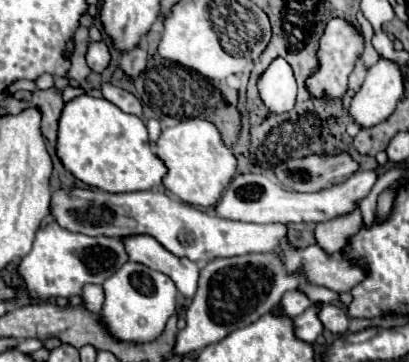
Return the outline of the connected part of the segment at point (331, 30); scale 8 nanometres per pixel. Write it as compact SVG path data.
M333 18L327 22L327 28L323 32L321 38L321 46L319 46L319 68L317 72L307 80L307 88L313 96L321 96L327 94L331 98L341 98L347 90L347 76L353 70L353 64L357 60L357 56L363 52L363 38L355 32L353 26L349 26L345 20L341 18Z

